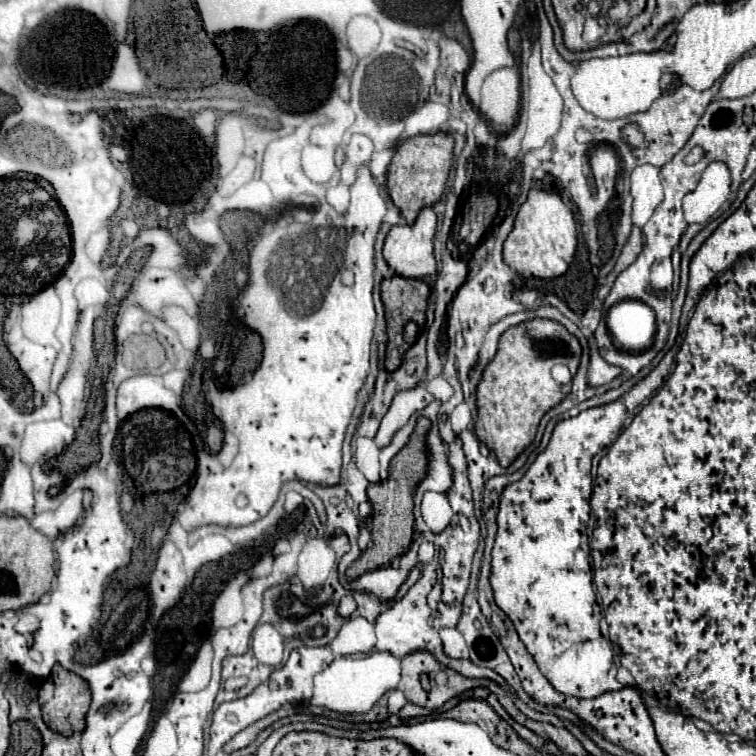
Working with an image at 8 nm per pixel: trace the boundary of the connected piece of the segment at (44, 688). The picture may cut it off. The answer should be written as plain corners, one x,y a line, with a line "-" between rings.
55,665
51,675
47,677
47,681
41,685
37,701
41,705
43,721
55,733
69,737
69,735
81,733
85,729
85,717
87,717
87,711
91,705
91,689
89,689
89,683
85,679
81,679
79,675
63,669
61,665

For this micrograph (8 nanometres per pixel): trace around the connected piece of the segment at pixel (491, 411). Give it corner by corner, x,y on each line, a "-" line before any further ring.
531,319
509,327
497,347
497,355
485,367
477,385
477,421
475,435
495,455
501,467
509,467
535,439
541,417
561,403
571,385
559,385
551,377
551,367
563,363
571,375
577,373
581,345
563,325
549,319

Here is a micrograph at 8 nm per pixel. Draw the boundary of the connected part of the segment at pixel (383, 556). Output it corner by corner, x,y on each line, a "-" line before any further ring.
419,417
415,431
411,433
409,443
391,459
391,469
389,469
389,479
385,483
377,483
377,485
369,485
367,489
367,497
373,505
373,513
371,513
371,543
357,561
353,561
347,569
347,577
359,577
361,573
379,569
387,563
391,563
391,559
395,559
397,555
405,553
411,545
411,537
413,537
413,489
417,487
417,483
421,481
421,477
425,477
427,473
427,455
425,455
425,435
429,431
431,423
427,417

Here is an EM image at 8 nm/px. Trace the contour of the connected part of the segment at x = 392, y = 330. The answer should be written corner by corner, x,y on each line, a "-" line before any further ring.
393,275
383,281
381,285
381,299
385,305
385,317
387,317
387,357
385,357
385,369
395,371
403,355
409,349
409,343
403,339
403,327
407,321
415,321
419,327
425,325
425,309
427,309
427,299
429,299
429,285
421,279
407,279
401,275

